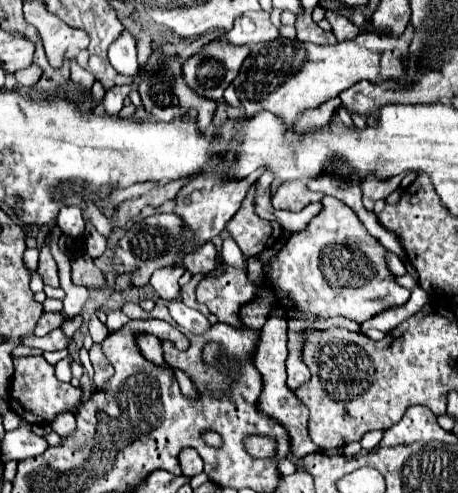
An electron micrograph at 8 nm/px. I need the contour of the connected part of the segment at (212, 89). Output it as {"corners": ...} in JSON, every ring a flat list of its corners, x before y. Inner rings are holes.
{"corners":[[215,41,211,45,207,45,203,49,203,53,197,53,193,57,189,57,183,65,183,81,187,87,191,87,195,93,211,99,211,101,219,101,223,97,223,91,231,85,231,81,237,77,241,63,247,59,249,55,249,47,237,47,231,45,227,41]]}

